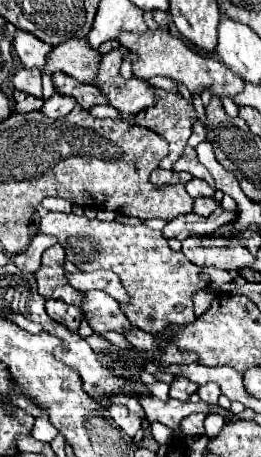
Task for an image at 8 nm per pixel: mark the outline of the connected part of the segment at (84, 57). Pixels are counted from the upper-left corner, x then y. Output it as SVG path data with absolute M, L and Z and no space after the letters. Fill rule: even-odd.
M68 39L52 47L52 51L46 55L42 77L48 79L54 71L62 71L74 77L76 81L86 83L94 79L98 61L100 61L100 53L96 49L90 49L86 39Z

